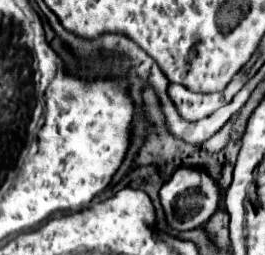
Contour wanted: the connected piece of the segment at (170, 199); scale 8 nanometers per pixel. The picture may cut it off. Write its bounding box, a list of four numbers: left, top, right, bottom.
[160,167,220,231]

